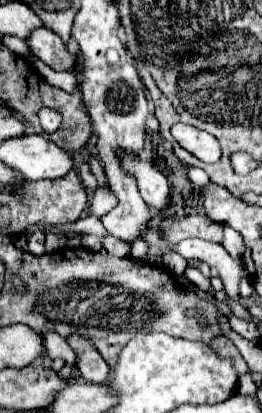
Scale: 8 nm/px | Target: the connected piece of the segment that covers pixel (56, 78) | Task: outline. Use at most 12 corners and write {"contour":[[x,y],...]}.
{"contour":[[37,60],[37,70],[51,86],[65,92],[75,90],[73,70],[57,72]]}

